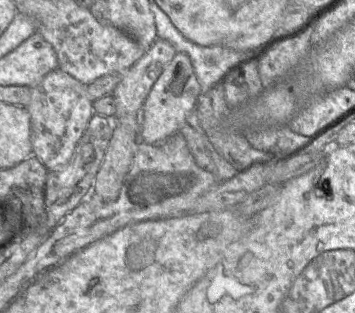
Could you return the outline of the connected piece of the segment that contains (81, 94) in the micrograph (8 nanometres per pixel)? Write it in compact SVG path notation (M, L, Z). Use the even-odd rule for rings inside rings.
M55 69L33 87L31 100L26 108L31 118L32 155L49 171L63 167L71 160L89 120L95 113L87 93L87 85L61 69Z

